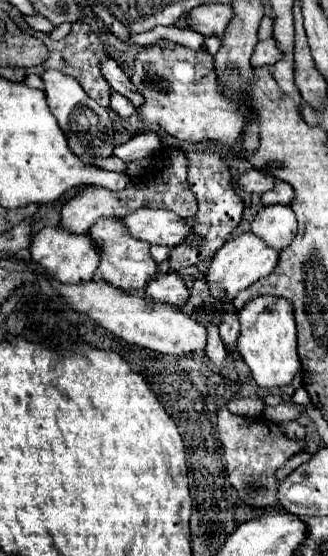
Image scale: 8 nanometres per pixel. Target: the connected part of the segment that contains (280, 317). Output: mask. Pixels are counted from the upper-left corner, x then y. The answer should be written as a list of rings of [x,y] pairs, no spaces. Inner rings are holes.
[[[257,296],[239,310],[239,322],[241,332],[237,338],[237,352],[249,366],[253,380],[265,390],[289,386],[301,366],[297,356],[297,334],[291,302],[285,298]]]

